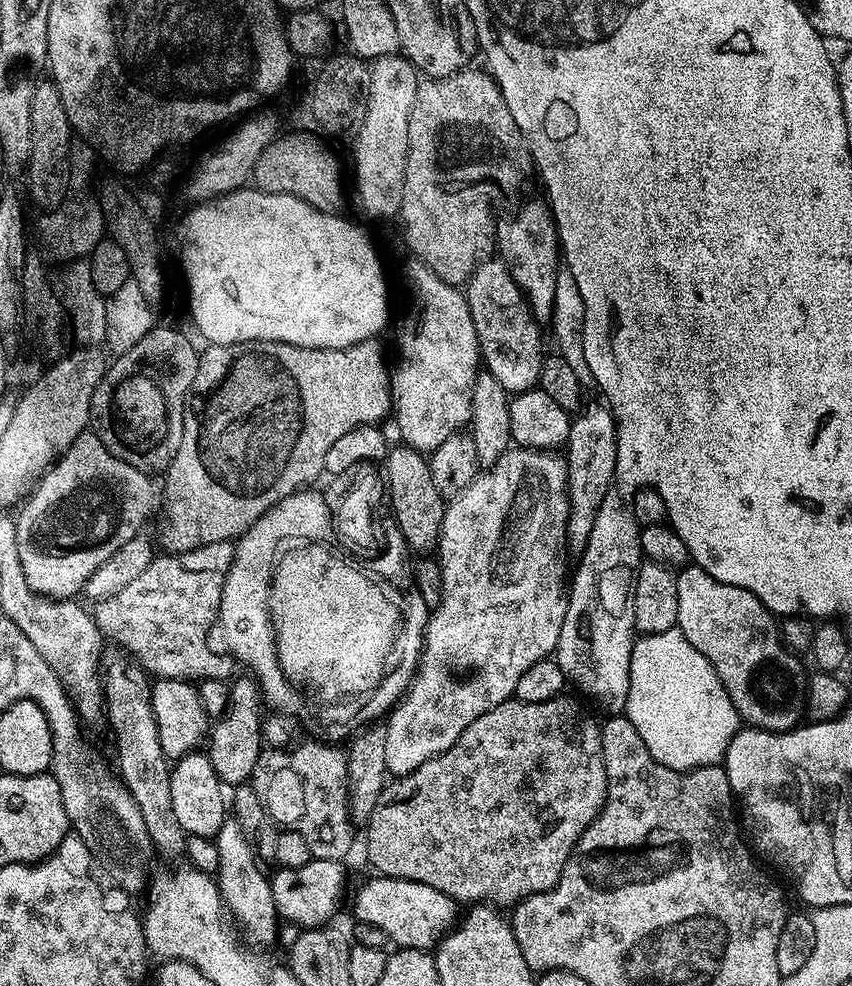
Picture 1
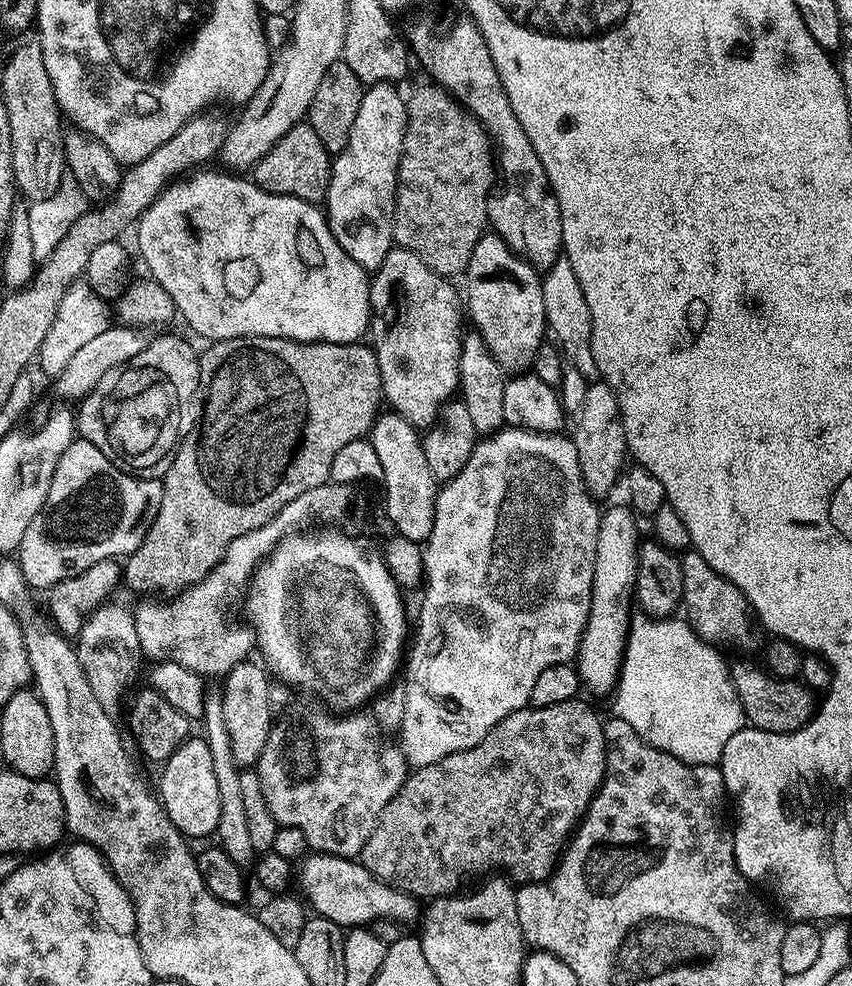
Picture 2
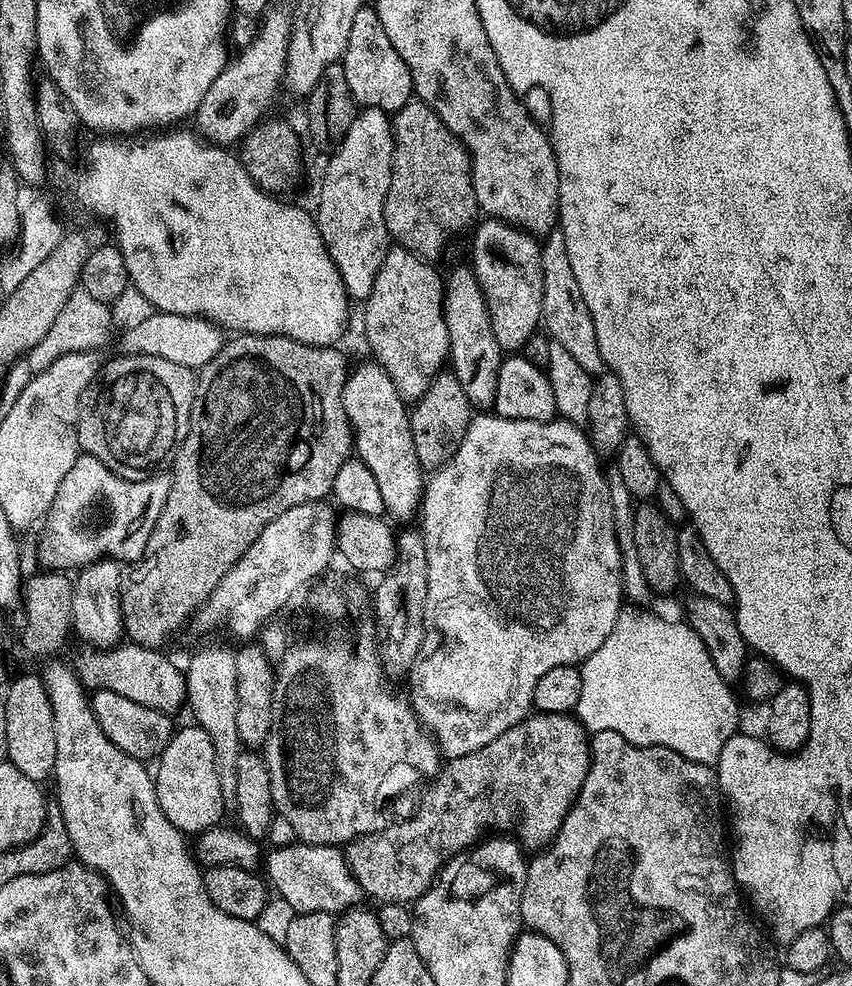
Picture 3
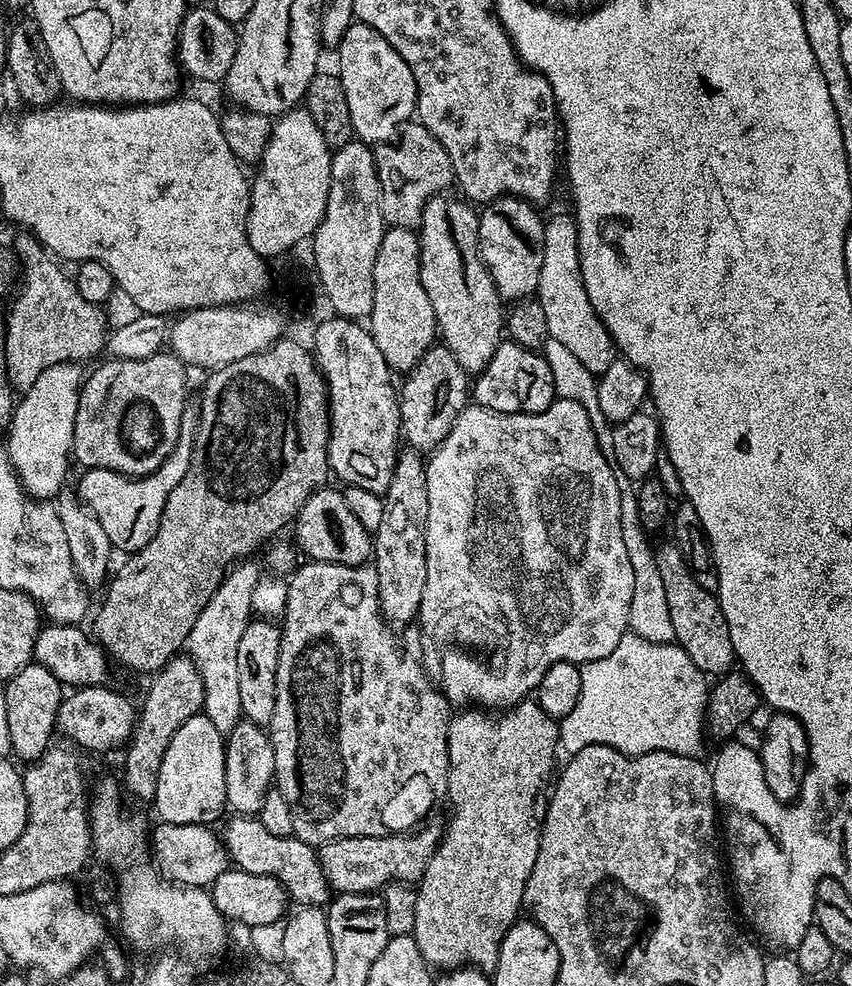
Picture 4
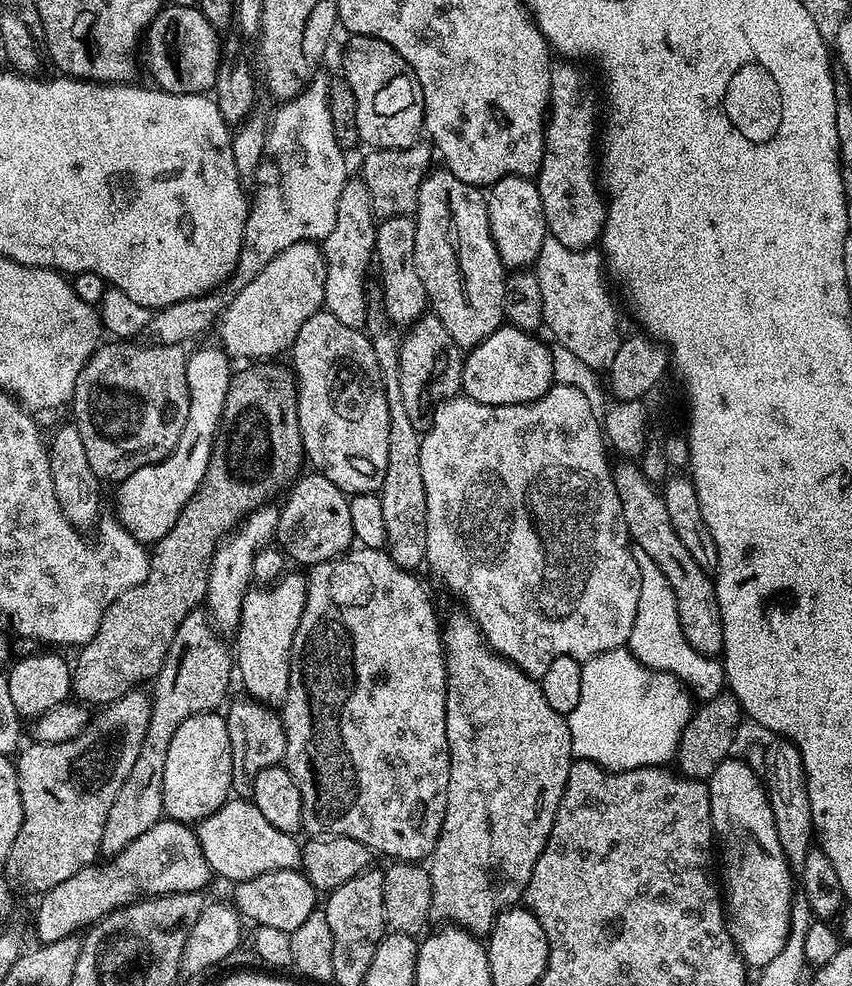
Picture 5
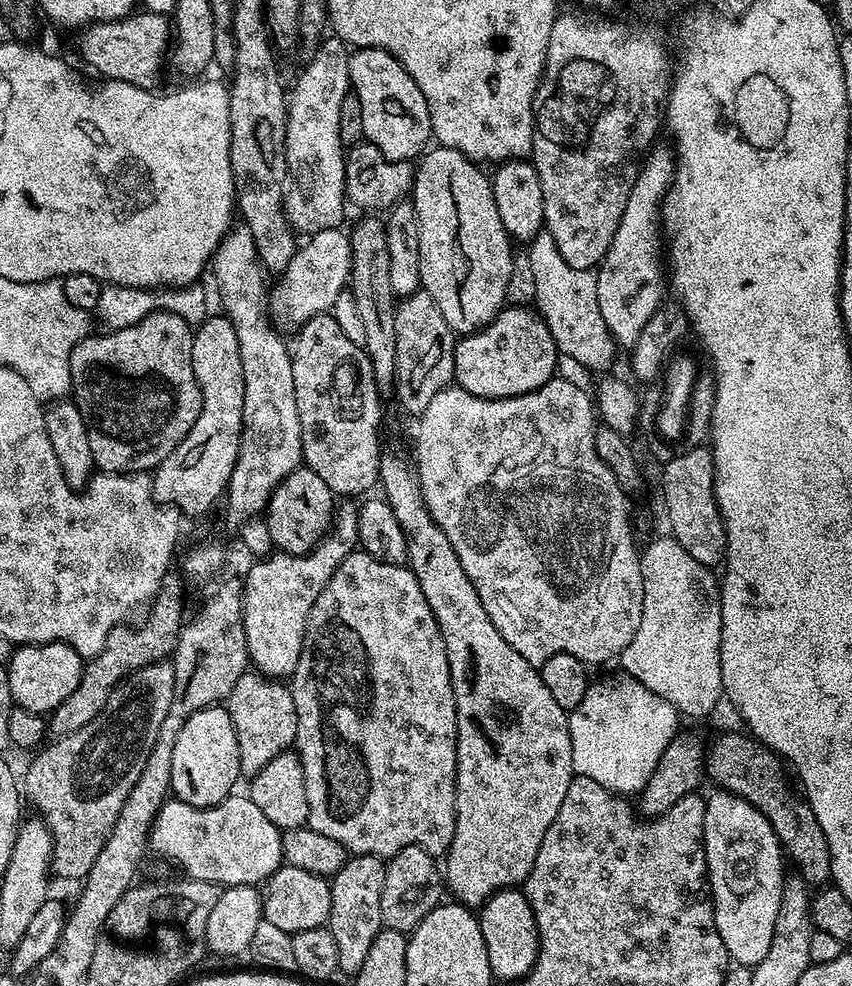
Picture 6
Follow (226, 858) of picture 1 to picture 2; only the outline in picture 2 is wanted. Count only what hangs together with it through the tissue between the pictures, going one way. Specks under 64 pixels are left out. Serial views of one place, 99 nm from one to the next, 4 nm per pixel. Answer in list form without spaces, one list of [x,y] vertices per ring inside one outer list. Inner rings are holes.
[[[209,691],[204,697],[204,715],[202,725],[204,732],[202,739],[206,746],[210,746],[210,759],[214,761],[214,778],[218,778],[218,803],[222,811],[218,814],[218,826],[214,833],[219,847],[224,849],[224,853],[239,866],[251,865],[254,860],[254,853],[250,846],[250,834],[246,823],[245,808],[242,803],[240,777],[242,769],[234,762],[234,756],[230,754],[230,738],[226,734],[226,722],[222,718],[222,702],[219,691]]]

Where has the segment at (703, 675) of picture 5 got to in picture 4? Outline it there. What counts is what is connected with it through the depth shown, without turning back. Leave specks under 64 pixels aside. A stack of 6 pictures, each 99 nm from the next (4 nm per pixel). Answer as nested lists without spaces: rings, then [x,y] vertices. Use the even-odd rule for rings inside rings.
[[[617,475],[616,481],[618,494],[622,498],[622,543],[626,546],[626,554],[630,557],[630,566],[634,570],[634,595],[630,598],[628,627],[631,635],[641,636],[655,644],[675,641],[674,626],[670,626],[670,606],[666,606],[666,590],[662,586],[662,574],[658,574],[653,545],[648,545],[649,533],[640,524],[637,485],[622,475]]]

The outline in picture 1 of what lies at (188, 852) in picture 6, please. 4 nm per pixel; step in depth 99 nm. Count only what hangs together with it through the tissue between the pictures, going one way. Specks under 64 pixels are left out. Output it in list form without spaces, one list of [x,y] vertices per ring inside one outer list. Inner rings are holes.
[[[376,874],[373,877],[373,880],[366,881],[357,890],[356,897],[352,900],[352,912],[359,923],[378,926],[378,930],[383,930],[396,948],[417,948],[423,952],[435,949],[449,929],[457,923],[457,901],[442,894],[442,890],[393,876]]]

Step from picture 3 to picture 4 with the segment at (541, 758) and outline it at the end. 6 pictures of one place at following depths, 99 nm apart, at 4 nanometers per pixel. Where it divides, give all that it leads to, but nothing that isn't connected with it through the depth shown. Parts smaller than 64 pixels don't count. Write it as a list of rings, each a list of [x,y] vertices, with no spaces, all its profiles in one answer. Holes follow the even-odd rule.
[[[425,823],[407,834],[389,834],[386,836],[347,836],[337,840],[327,840],[319,845],[320,865],[322,874],[326,874],[328,887],[333,893],[341,892],[371,892],[379,893],[384,885],[393,882],[397,884],[415,885],[424,877],[426,866],[430,858],[436,852],[436,847],[440,845],[442,835],[441,825]]]

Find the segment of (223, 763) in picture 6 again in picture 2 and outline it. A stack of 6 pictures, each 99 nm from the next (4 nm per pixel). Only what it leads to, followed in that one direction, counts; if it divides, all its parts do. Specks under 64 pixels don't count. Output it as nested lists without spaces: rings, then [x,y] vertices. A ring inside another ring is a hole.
[[[189,738],[183,740],[174,754],[170,754],[168,760],[163,761],[160,772],[160,792],[158,799],[164,805],[164,812],[170,818],[170,822],[181,836],[200,840],[203,836],[211,837],[218,826],[218,814],[222,809],[218,803],[218,778],[214,778],[214,761],[210,759],[210,746],[202,738]]]

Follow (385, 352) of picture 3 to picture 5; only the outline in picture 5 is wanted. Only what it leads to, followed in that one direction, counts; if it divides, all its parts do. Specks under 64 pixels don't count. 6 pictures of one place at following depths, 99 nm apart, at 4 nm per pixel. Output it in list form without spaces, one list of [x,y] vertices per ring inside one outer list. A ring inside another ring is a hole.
[[[385,216],[376,225],[375,263],[380,264],[380,288],[384,291],[382,307],[393,325],[411,326],[425,315],[428,295],[414,266],[414,234],[416,222],[412,216]]]

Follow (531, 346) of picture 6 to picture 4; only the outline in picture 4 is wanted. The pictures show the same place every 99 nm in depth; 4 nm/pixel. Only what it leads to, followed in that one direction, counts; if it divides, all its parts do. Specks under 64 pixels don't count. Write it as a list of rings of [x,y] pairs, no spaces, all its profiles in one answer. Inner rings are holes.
[[[505,339],[494,350],[494,358],[475,377],[470,388],[475,403],[499,412],[541,412],[557,399],[550,366],[539,351],[518,346],[513,340]]]

